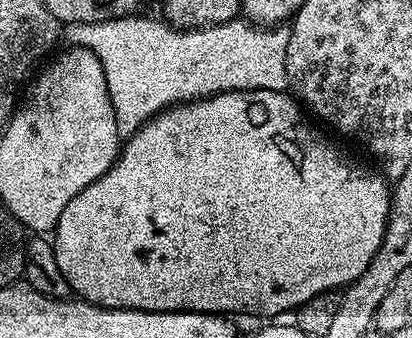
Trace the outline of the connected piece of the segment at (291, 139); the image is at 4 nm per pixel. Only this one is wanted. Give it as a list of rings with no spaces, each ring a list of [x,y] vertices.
[[[246,90],[245,92],[219,92],[217,96],[209,96],[202,100],[189,100],[187,104],[178,104],[171,108],[165,108],[164,111],[156,116],[150,117],[133,136],[127,137],[127,140],[120,149],[119,156],[116,157],[116,161],[110,166],[110,170],[106,170],[106,174],[102,174],[102,178],[90,182],[90,186],[86,186],[86,190],[82,190],[82,194],[78,194],[78,198],[70,198],[70,206],[66,206],[66,210],[62,210],[62,218],[58,218],[54,235],[50,241],[57,258],[58,269],[60,269],[62,278],[66,280],[71,291],[79,299],[86,300],[98,308],[133,308],[134,310],[142,310],[143,312],[210,312],[213,314],[249,312],[252,316],[276,318],[279,317],[276,316],[279,312],[289,311],[288,313],[291,313],[293,310],[302,307],[306,302],[310,302],[310,298],[323,296],[336,290],[332,288],[341,287],[340,289],[343,289],[345,286],[356,281],[364,273],[366,266],[370,266],[374,254],[378,254],[378,250],[382,246],[382,238],[388,225],[388,209],[392,206],[390,184],[379,171],[376,171],[377,173],[371,172],[370,169],[363,168],[360,164],[351,164],[348,161],[347,154],[338,145],[331,144],[318,129],[311,128],[304,121],[303,115],[305,116],[305,113],[302,111],[301,105],[287,91]]]

